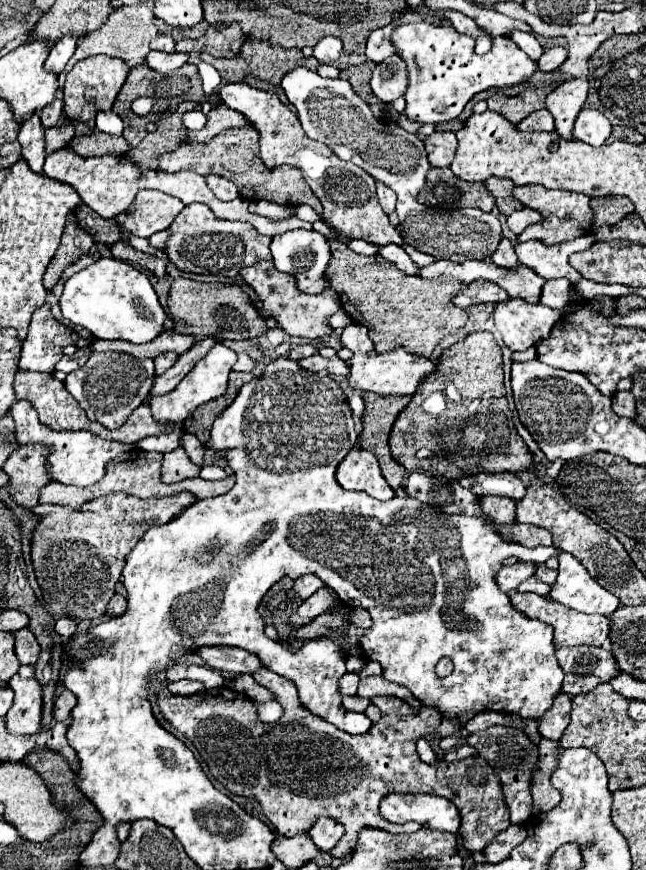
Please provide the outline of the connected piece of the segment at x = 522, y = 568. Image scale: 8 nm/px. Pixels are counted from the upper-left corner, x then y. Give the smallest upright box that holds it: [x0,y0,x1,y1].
[496,563,534,593]

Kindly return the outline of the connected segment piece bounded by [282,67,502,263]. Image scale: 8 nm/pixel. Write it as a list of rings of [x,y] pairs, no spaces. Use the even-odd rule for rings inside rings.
[[[296,67],[282,77],[282,89],[288,101],[296,107],[302,129],[310,139],[328,145],[334,155],[342,157],[344,161],[354,161],[354,165],[368,171],[376,181],[386,183],[398,195],[398,229],[406,245],[412,245],[434,259],[446,259],[454,263],[488,259],[496,251],[502,239],[502,227],[494,213],[484,213],[480,209],[434,213],[426,205],[416,203],[416,193],[426,183],[426,173],[430,169],[422,139],[400,129],[396,123],[380,123],[372,115],[370,107],[352,91],[348,81],[324,79],[306,67]]]

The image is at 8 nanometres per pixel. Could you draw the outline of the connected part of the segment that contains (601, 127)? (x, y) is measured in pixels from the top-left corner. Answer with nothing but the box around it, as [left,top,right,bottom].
[572,109,612,147]

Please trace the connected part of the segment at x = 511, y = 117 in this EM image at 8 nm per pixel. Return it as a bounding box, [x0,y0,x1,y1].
[486,83,558,125]

